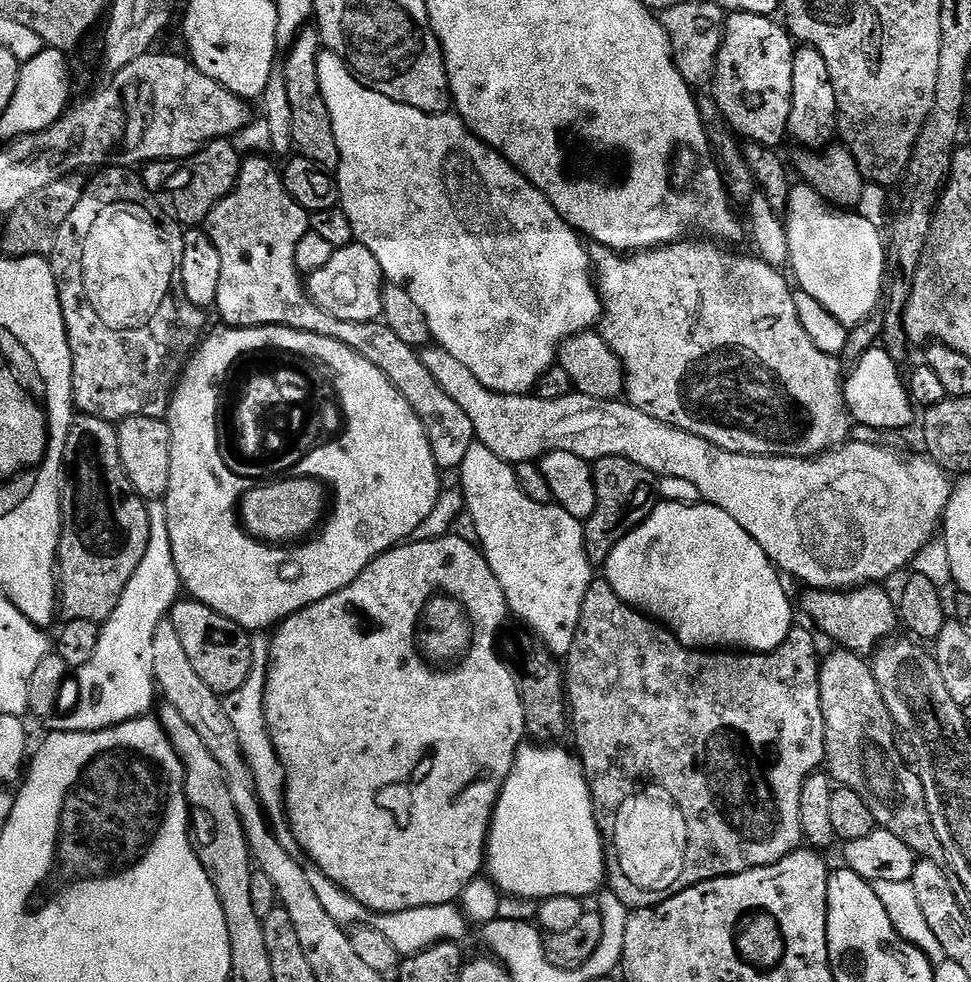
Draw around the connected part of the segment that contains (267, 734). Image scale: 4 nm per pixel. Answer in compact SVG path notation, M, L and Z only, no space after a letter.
M264 634L252 636L251 649L254 662L251 664L250 678L242 684L238 690L223 697L226 716L234 726L238 735L240 752L246 758L250 770L254 774L256 793L264 813L268 815L268 822L272 825L276 837L282 842L282 846L288 850L291 856L301 855L300 842L294 836L294 830L290 826L290 818L286 810L286 770L278 758L278 750L273 742L272 731L265 718L265 682L268 677L269 646L271 639Z

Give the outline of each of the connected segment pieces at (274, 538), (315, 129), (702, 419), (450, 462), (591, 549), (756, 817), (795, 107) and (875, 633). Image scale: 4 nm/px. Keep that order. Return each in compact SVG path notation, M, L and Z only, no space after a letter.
M291 476L247 489L238 505L238 515L245 531L256 539L264 543L290 544L305 539L317 529L326 510L327 498L320 481Z
M305 26L291 41L292 49L288 52L289 64L282 69L284 81L288 83L290 96L290 118L292 119L292 148L299 155L306 157L327 172L335 173L340 166L338 142L334 138L332 119L328 113L328 103L320 91L318 71L312 63L322 53L322 41L315 27Z
M689 238L643 252L621 254L601 244L592 244L590 255L594 269L594 283L604 306L604 315L598 331L605 342L618 354L624 367L624 391L627 403L632 404L642 414L658 418L658 422L671 428L681 428L698 438L706 438L715 447L727 452L741 452L747 456L802 456L811 458L822 452L830 452L849 439L850 415L844 403L844 385L840 376L841 361L835 355L823 353L814 346L806 330L802 328L798 312L794 306L793 285L789 277L779 268L772 268L765 260L755 255L731 256L727 247L704 238Z
M252 156L243 161L240 165L240 177L234 186L234 190L214 210L210 210L206 221L206 231L209 238L214 242L218 250L218 258L222 258L222 275L218 278L218 294L214 305L215 311L220 311L220 316L225 325L230 328L257 328L258 326L282 326L283 328L293 328L302 330L310 334L322 334L326 338L334 338L350 350L354 350L366 362L370 362L386 376L394 385L398 394L410 404L414 414L422 422L426 430L426 438L430 442L430 450L436 459L436 467L441 470L459 469L462 458L466 458L466 450L476 440L476 431L466 418L462 406L434 382L430 370L421 362L417 349L411 348L394 330L390 330L383 322L373 322L370 324L355 324L339 320L330 315L326 310L322 310L312 301L312 297L306 291L305 281L302 273L294 262L294 254L298 250L298 242L310 231L310 213L290 194L284 185L284 177L264 156Z
M602 458L592 464L592 477L596 487L596 505L594 514L583 521L584 545L588 560L594 566L602 566L610 558L614 546L626 538L651 514L658 503L654 489L657 487L657 477L650 470L638 466L638 462L630 462L630 458Z
M593 579L586 598L582 598L582 614L574 634L574 646L566 657L564 691L570 713L570 732L576 735L576 748L596 815L600 837L604 839L604 856L607 860L607 883L619 903L629 910L652 908L669 900L674 894L695 884L719 876L742 874L762 866L777 864L801 847L804 831L800 825L800 799L806 778L825 763L824 719L820 701L820 660L816 656L816 640L800 626L773 652L747 650L697 650L687 648L663 624L643 612L631 608L618 598L607 579Z
M797 47L792 57L792 105L788 136L796 139L801 149L820 150L833 143L832 132L834 136L837 128L836 91L828 77L826 62L818 50Z
M861 586L851 590L808 590L804 612L833 640L833 645L857 654L872 654L898 628L898 608L880 586Z

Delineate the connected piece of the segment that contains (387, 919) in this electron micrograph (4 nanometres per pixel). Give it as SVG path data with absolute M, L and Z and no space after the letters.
M305 863L304 869L306 870L306 878L309 879L310 886L314 889L314 894L322 902L326 914L330 914L330 918L334 918L334 922L341 926L373 928L386 934L387 940L398 949L401 957L407 958L419 952L425 952L427 948L439 944L442 940L463 941L463 936L470 928L468 917L456 904L426 906L418 910L402 910L401 912L375 912L362 906L362 902L358 902L358 898L354 898L346 890L342 890L342 886L332 882L316 864Z

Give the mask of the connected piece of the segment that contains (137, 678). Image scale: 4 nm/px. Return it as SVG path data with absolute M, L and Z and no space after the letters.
M163 499L148 504L150 538L146 542L146 554L134 570L134 578L126 582L122 598L110 618L103 621L94 658L78 669L80 676L80 701L66 724L69 732L97 732L118 726L122 722L136 720L145 715L144 680L155 681L154 630L169 615L181 599L180 575L174 566L174 554L170 550L170 530L166 522L166 506Z

